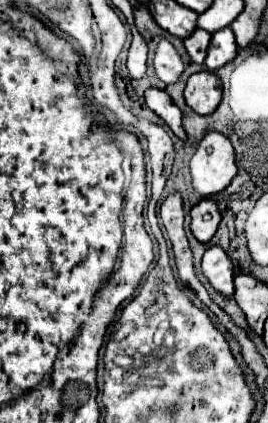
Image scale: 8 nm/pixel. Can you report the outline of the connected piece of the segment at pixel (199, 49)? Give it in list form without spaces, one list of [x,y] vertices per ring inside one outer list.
[[[197,28],[189,38],[185,38],[185,48],[191,56],[191,60],[195,64],[203,64],[205,62],[205,56],[207,56],[207,46],[211,42],[211,34]]]

